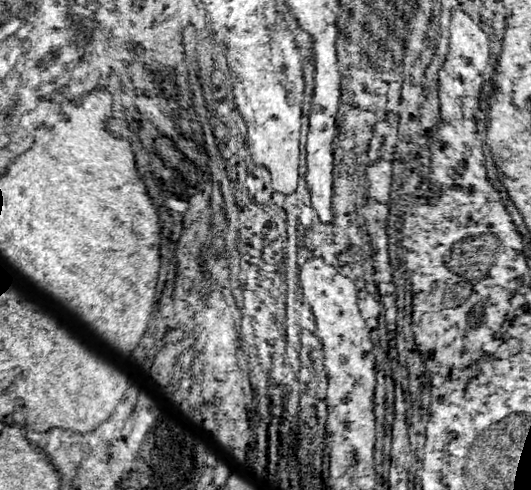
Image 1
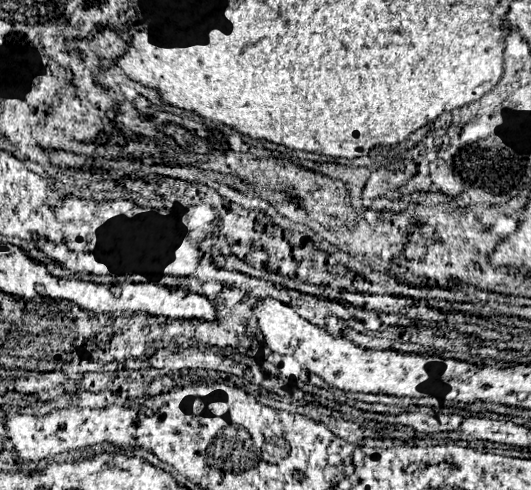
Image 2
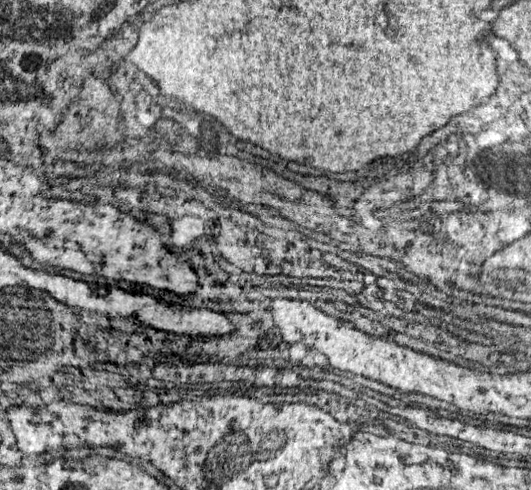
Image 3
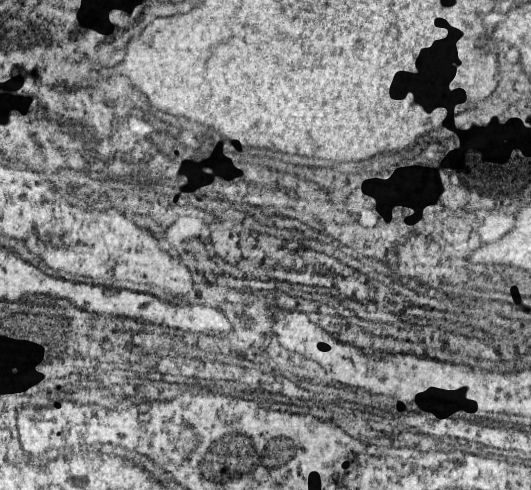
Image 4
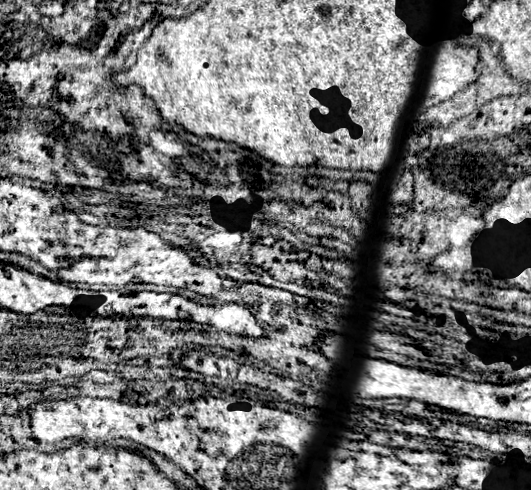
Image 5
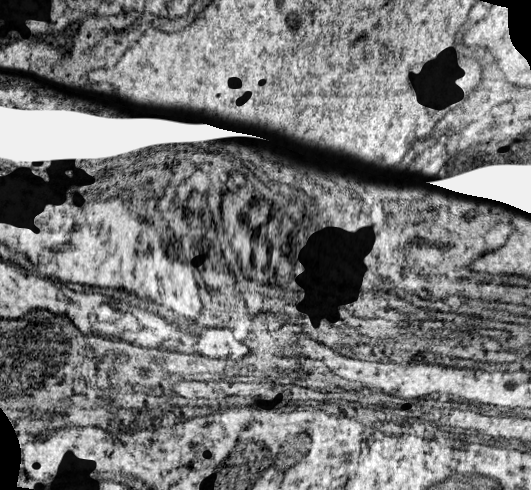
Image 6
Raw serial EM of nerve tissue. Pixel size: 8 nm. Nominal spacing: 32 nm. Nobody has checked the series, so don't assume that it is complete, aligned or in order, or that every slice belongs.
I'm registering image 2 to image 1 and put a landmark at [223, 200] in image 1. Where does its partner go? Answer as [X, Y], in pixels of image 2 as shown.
[225, 180]

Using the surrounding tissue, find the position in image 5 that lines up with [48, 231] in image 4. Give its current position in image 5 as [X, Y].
[64, 245]

